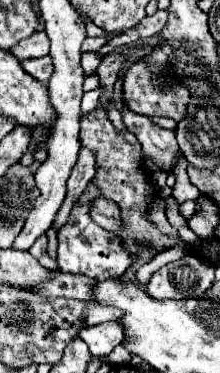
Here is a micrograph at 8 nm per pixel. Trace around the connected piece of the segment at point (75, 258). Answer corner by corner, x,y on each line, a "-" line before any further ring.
86,190
78,202
72,206
72,212
66,220
66,224
58,230
58,268
60,272
70,272
70,274
84,274
94,280
110,280
112,276
122,276
136,256
124,250
122,240
116,238
112,232
106,232
100,228
92,218
90,218
90,204
96,200
96,194

